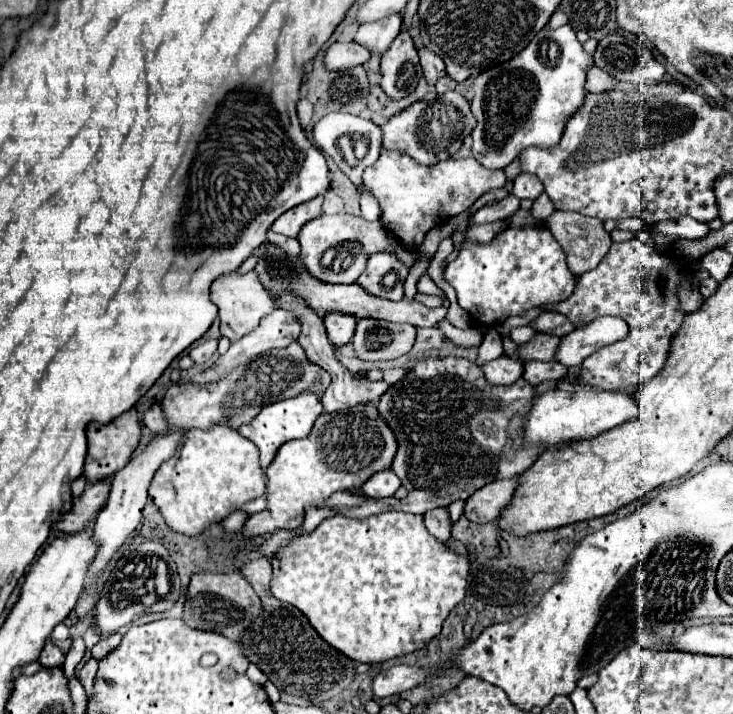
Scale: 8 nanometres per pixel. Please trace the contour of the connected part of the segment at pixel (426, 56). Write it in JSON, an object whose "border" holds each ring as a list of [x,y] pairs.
{"border":[[[421,49],[419,59],[421,59],[421,67],[423,67],[423,75],[425,75],[427,83],[435,85],[439,81],[439,77],[445,73],[445,65],[443,65],[441,57],[437,57],[435,53],[431,53],[427,49]]]}

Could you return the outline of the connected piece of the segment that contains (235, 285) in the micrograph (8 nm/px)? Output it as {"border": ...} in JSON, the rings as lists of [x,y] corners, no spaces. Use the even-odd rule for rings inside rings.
{"border":[[[251,269],[249,273],[233,271],[227,275],[221,275],[211,285],[211,301],[219,307],[221,336],[229,337],[231,341],[237,341],[249,331],[253,331],[259,325],[259,321],[275,309],[275,301],[271,293],[267,293],[267,289],[261,285],[255,269]]]}

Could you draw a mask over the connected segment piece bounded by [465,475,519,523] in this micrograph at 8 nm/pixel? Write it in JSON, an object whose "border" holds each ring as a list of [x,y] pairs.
{"border":[[[519,475],[485,485],[483,489],[475,491],[467,499],[465,517],[469,517],[469,521],[475,521],[475,523],[495,521],[513,499],[513,493],[517,487],[519,487]]]}

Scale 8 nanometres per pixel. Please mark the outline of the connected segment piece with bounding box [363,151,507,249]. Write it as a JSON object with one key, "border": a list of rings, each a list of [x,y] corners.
{"border":[[[381,151],[375,165],[363,173],[363,185],[379,199],[381,221],[389,233],[393,233],[405,247],[415,249],[423,237],[437,225],[449,221],[453,215],[469,209],[485,191],[499,189],[507,181],[501,169],[485,169],[477,165],[473,157],[447,159],[435,165],[419,165],[409,155],[395,151]]]}

